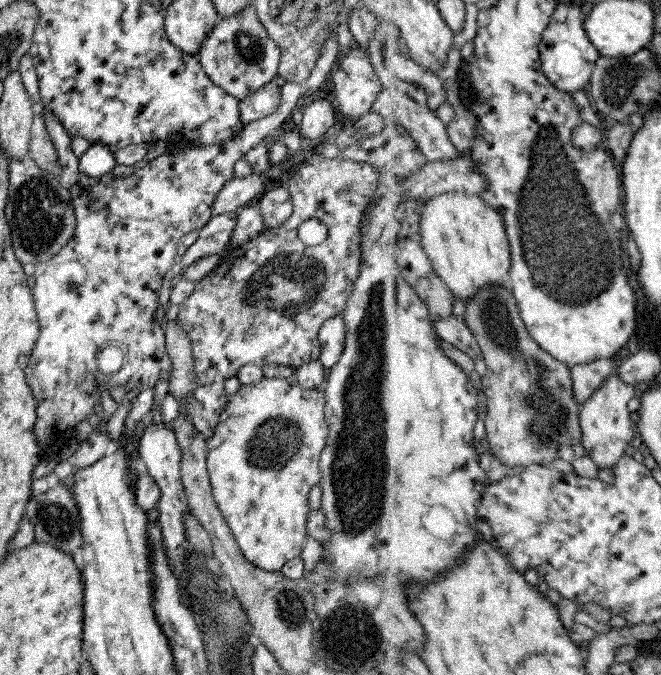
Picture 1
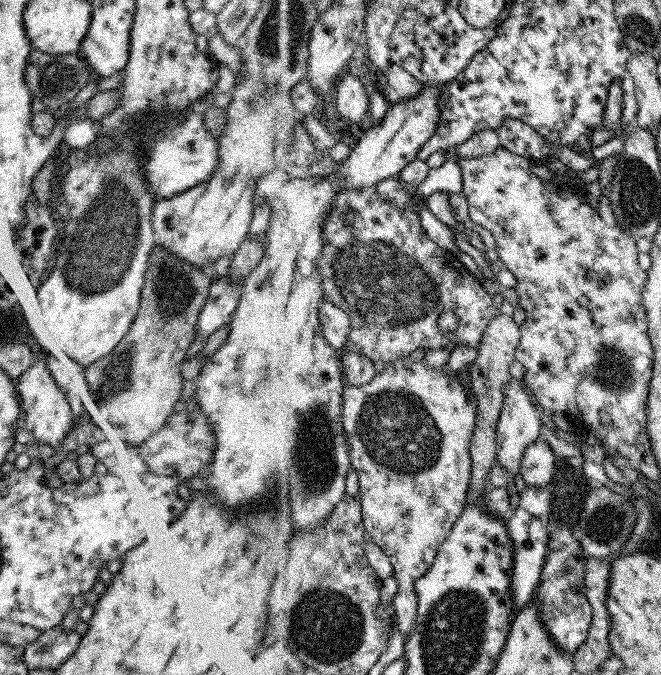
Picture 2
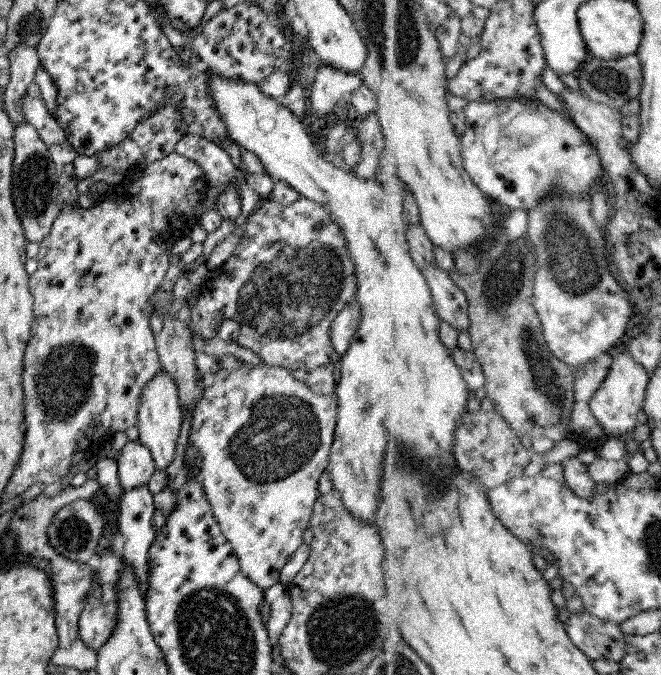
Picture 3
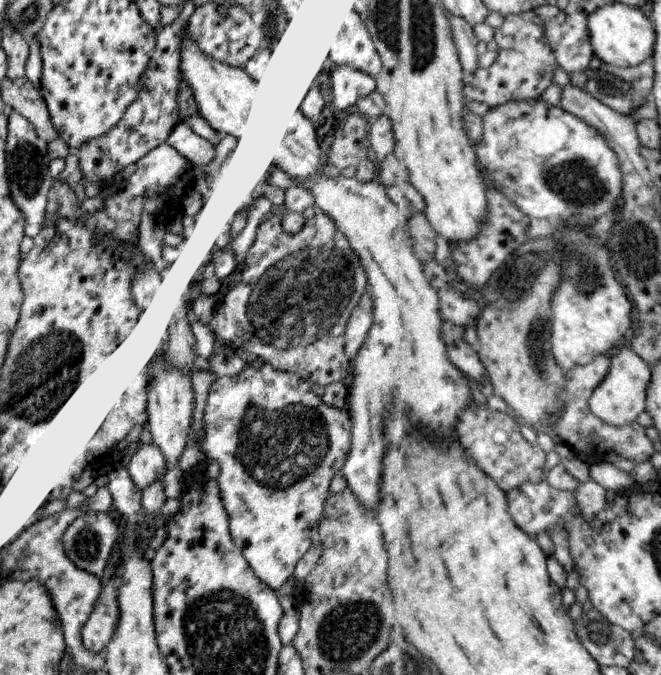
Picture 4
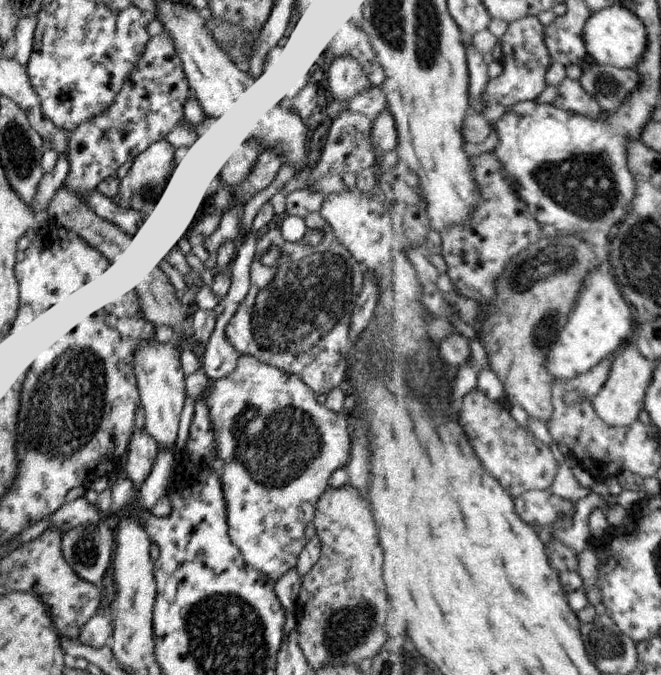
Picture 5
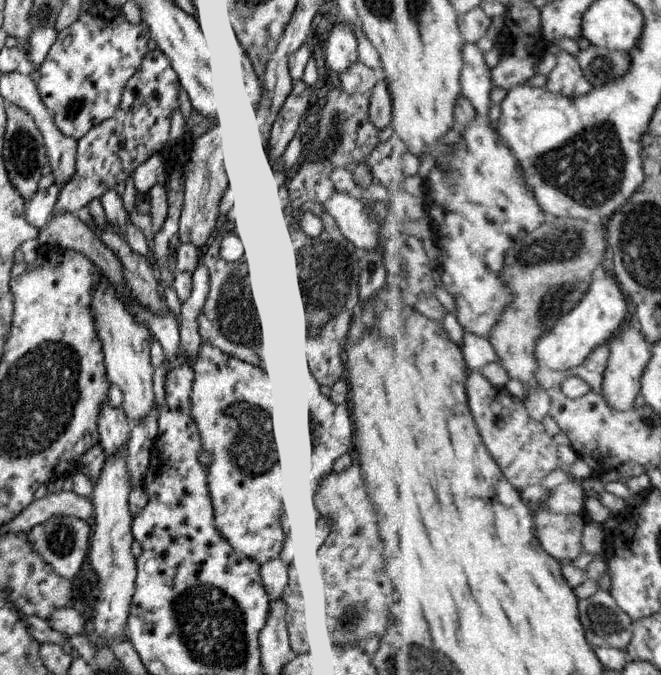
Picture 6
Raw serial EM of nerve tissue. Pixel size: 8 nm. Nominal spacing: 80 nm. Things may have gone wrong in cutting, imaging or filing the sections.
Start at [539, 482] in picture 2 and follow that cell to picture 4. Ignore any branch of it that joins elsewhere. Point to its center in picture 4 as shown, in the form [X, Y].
[147, 464]

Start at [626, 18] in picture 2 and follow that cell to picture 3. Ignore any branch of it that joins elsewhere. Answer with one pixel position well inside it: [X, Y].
[32, 10]

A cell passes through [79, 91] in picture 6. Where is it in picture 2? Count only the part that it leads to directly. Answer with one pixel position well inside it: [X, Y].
[550, 67]

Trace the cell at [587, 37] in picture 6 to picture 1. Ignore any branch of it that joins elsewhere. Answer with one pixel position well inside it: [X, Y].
[619, 28]

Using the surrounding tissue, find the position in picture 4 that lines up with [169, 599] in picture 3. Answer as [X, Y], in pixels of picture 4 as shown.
[179, 606]

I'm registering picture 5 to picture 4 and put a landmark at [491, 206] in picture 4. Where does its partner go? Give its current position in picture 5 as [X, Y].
[491, 210]

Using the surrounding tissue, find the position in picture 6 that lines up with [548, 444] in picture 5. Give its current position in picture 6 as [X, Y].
[548, 433]

